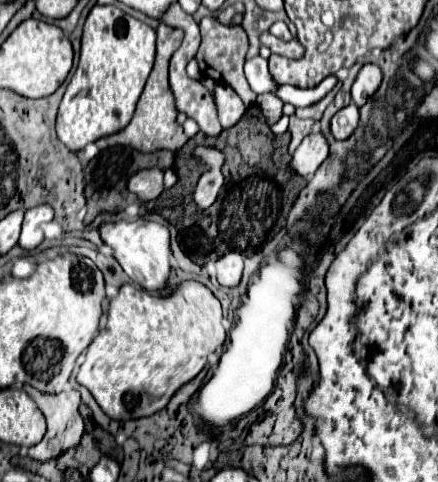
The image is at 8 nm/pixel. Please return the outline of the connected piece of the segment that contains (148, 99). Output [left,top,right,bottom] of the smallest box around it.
[96,25,188,153]

